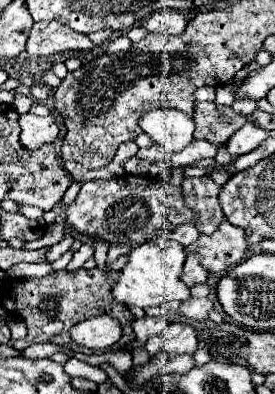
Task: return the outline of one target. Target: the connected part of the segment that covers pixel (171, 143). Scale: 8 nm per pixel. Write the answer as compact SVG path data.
M153 107L145 111L137 123L153 143L171 151L181 151L193 141L193 117L171 107Z

